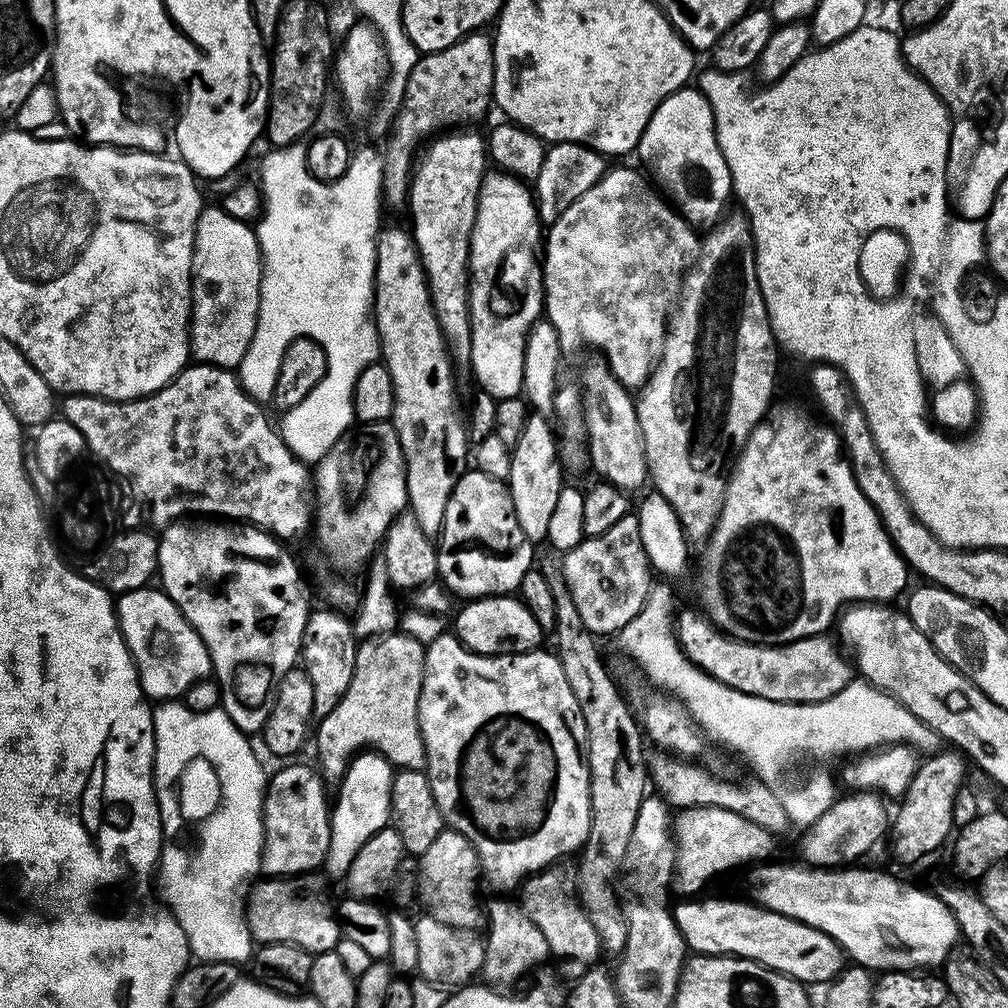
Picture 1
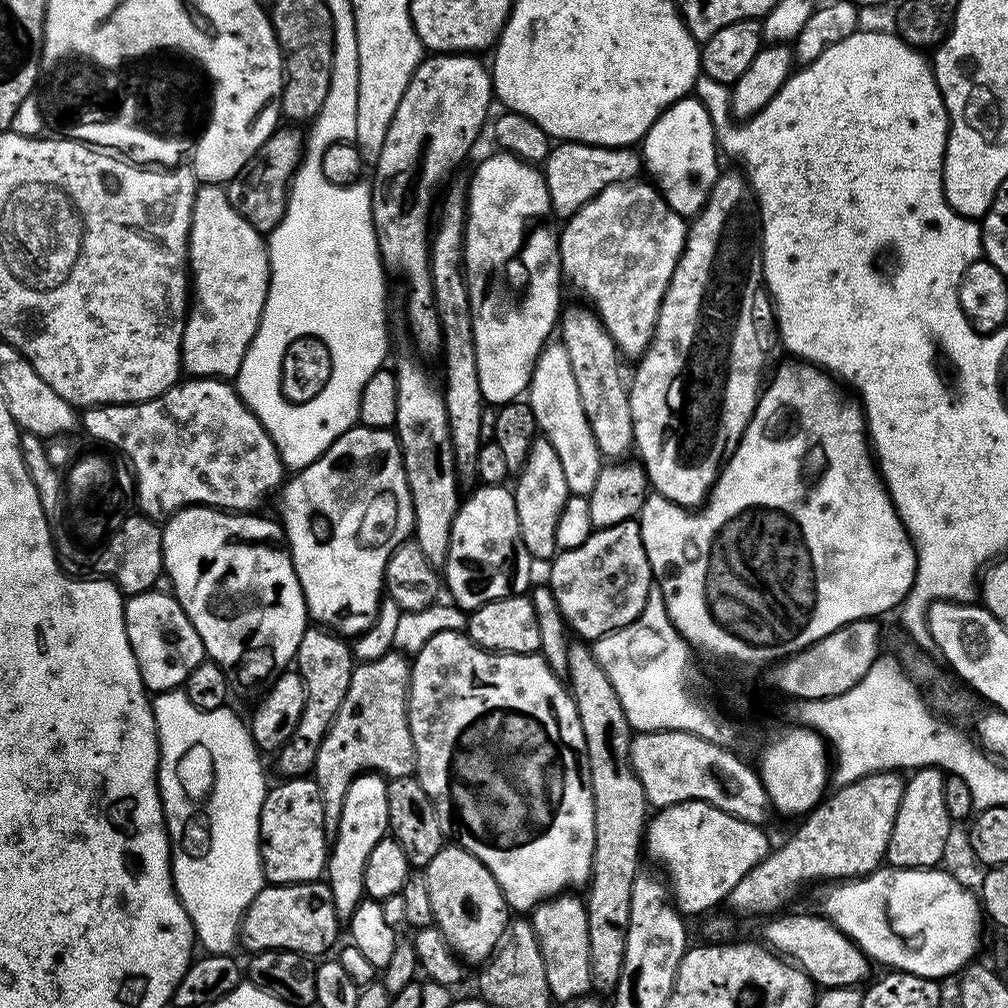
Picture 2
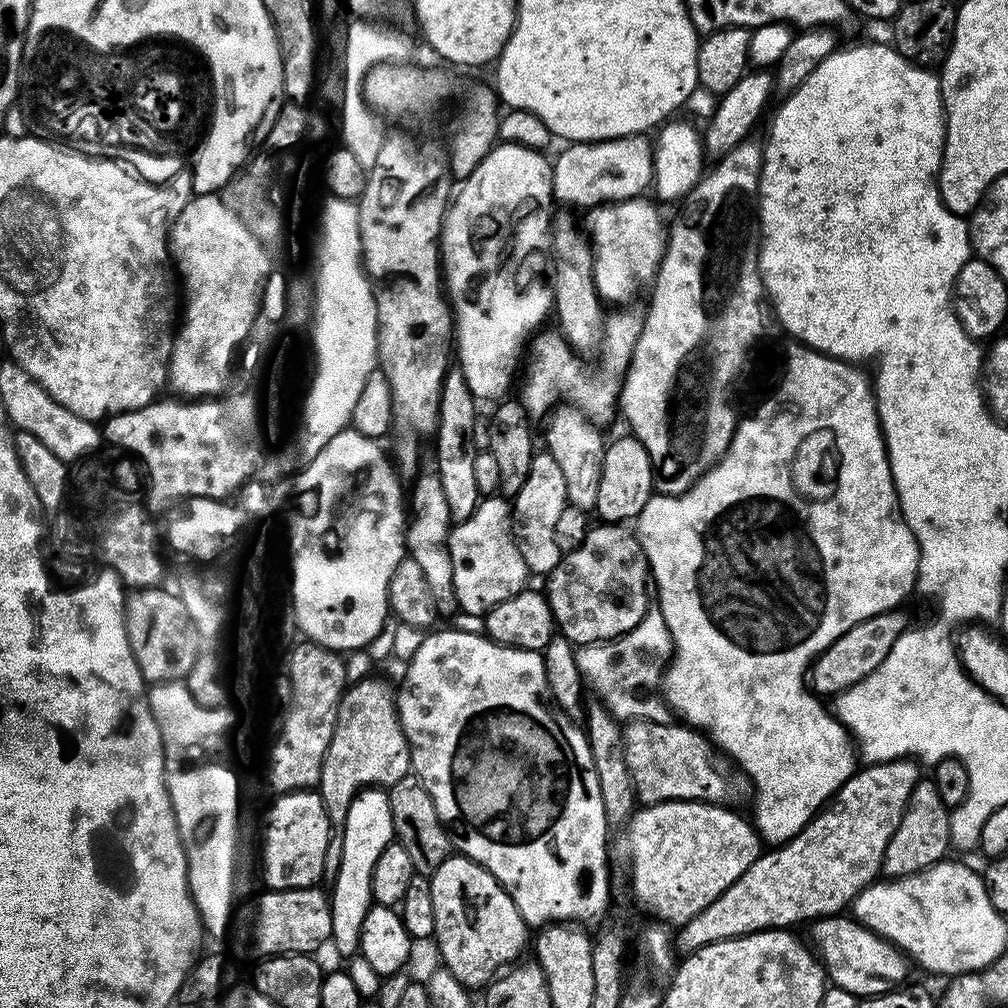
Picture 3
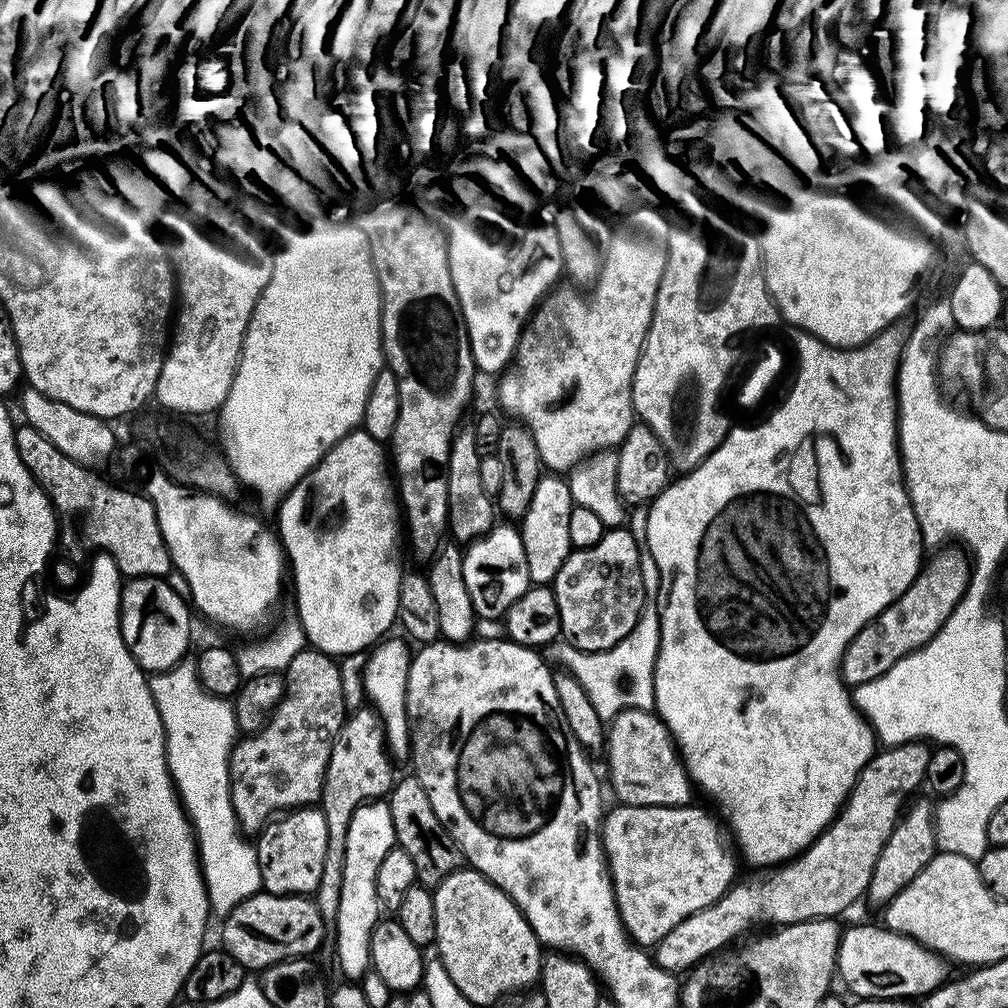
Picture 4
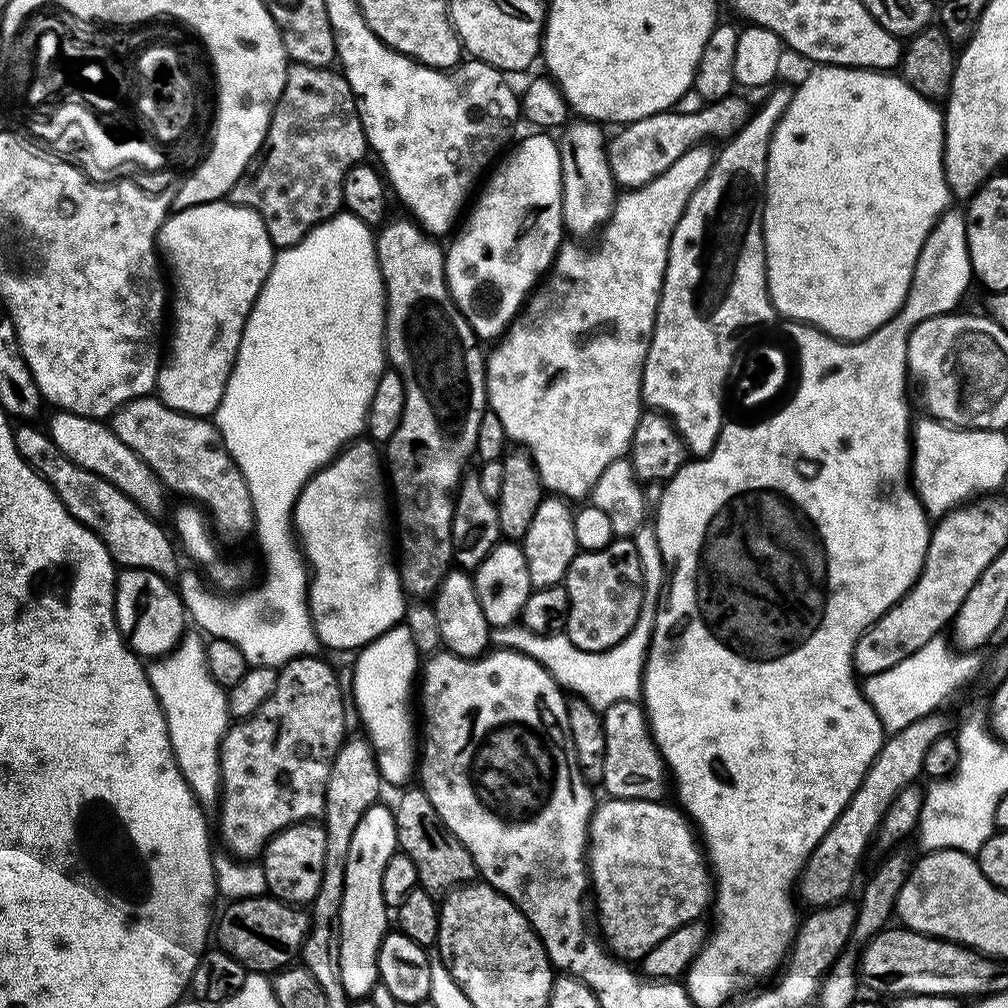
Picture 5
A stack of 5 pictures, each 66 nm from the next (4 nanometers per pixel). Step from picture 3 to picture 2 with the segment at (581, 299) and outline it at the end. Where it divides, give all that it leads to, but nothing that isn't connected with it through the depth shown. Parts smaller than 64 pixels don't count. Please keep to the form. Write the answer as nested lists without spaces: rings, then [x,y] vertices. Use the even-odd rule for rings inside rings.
[[[591,307],[563,309],[558,321],[562,330],[560,342],[564,345],[570,360],[581,404],[591,425],[593,436],[603,457],[618,460],[633,445],[632,415],[627,389],[620,380],[618,358],[620,352],[599,316]]]

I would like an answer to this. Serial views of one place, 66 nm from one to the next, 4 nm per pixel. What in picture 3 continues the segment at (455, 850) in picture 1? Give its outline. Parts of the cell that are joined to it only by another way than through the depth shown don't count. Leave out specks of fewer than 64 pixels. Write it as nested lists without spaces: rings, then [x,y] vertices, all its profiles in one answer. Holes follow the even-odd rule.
[[[449,854],[442,866],[431,873],[430,883],[434,902],[434,941],[440,947],[443,967],[454,974],[460,984],[469,990],[483,989],[497,973],[521,959],[520,951],[530,940],[529,925],[524,923],[522,914],[518,914],[518,906],[514,906],[510,894],[481,864],[475,864],[466,856]]]

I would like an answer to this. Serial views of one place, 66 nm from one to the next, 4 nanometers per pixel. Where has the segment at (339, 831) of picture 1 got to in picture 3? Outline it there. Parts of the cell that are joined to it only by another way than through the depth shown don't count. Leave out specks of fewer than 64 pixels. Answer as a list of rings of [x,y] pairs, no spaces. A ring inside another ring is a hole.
[[[365,788],[358,793],[354,802],[350,802],[350,810],[346,814],[346,826],[344,827],[344,837],[342,838],[342,858],[340,859],[340,869],[336,879],[330,884],[330,903],[332,905],[332,935],[333,941],[340,943],[340,948],[344,952],[355,953],[360,942],[360,928],[367,914],[372,907],[372,871],[374,862],[386,850],[386,846],[393,843],[394,833],[392,830],[392,811],[390,810],[390,798],[387,791],[382,788]]]

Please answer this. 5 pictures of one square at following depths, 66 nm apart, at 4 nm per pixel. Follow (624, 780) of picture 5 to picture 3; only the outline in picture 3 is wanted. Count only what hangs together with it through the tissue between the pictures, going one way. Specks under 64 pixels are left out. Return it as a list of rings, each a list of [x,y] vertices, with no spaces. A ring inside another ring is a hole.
[[[631,720],[621,731],[623,760],[637,801],[646,806],[668,800],[723,801],[728,784],[714,758],[711,743],[699,731],[674,724]]]

